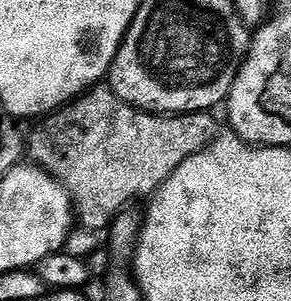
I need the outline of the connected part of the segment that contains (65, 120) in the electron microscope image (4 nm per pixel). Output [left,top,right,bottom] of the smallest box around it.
[25,83,217,231]

